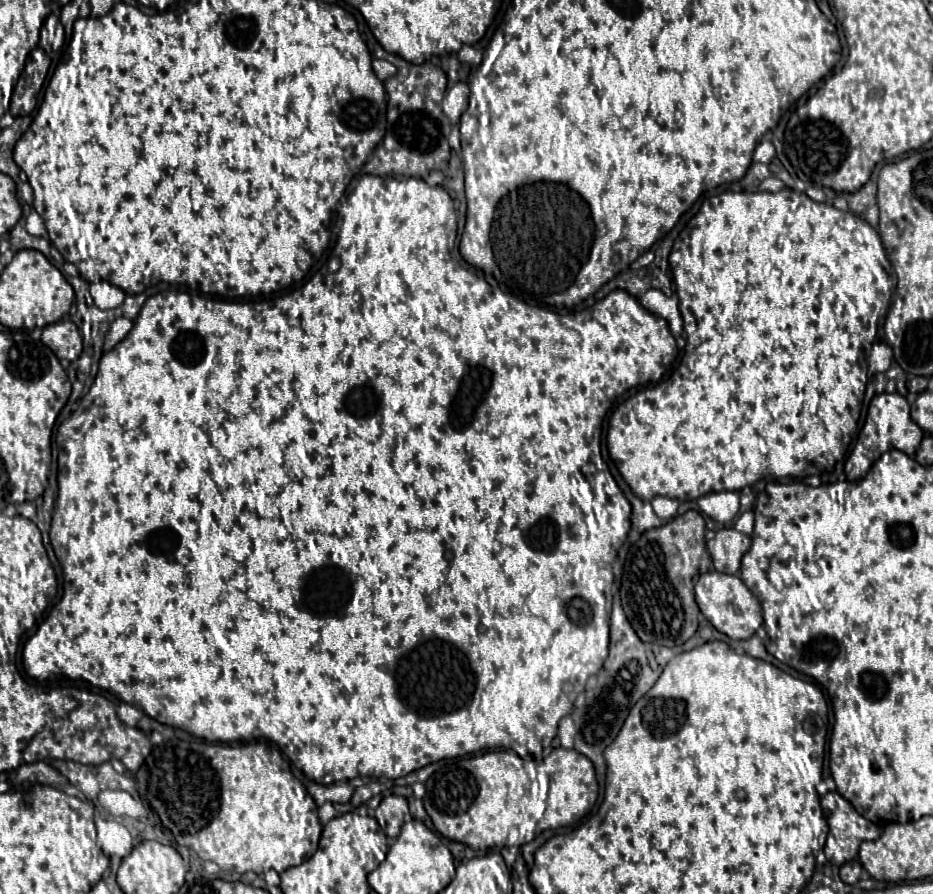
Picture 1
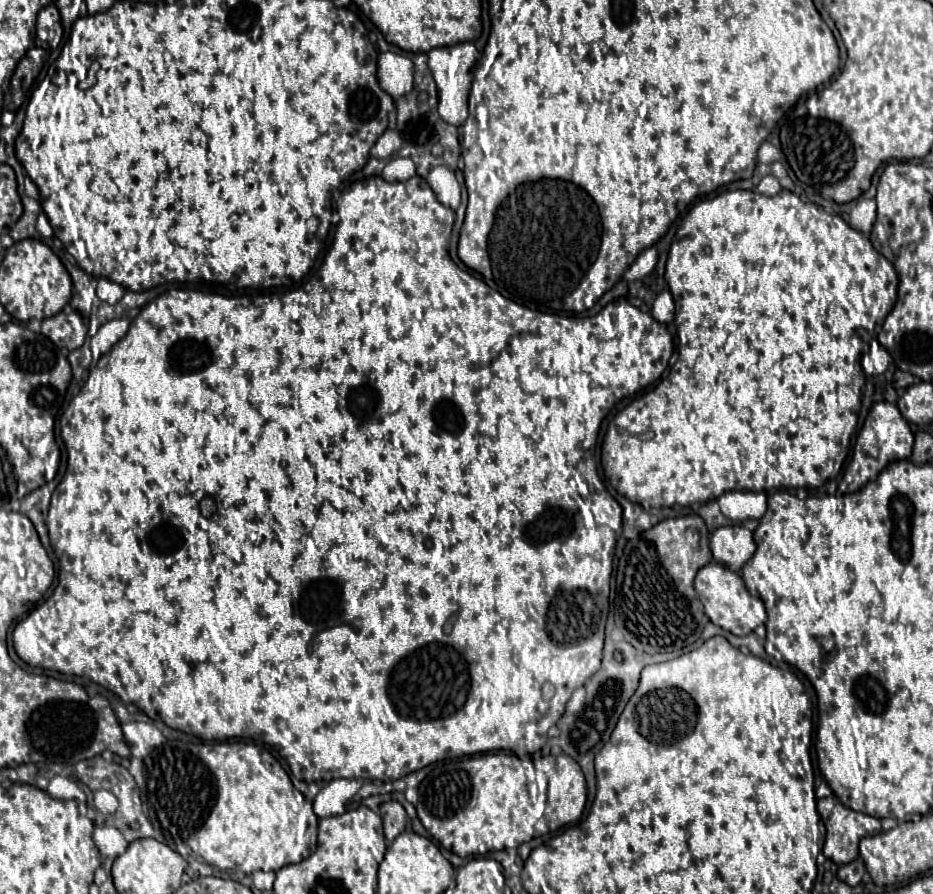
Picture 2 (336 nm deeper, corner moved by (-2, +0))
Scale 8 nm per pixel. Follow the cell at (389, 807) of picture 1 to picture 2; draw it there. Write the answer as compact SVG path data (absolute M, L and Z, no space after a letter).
M390 800L380 806L380 816L385 838L392 842L406 828L406 810L396 800Z

